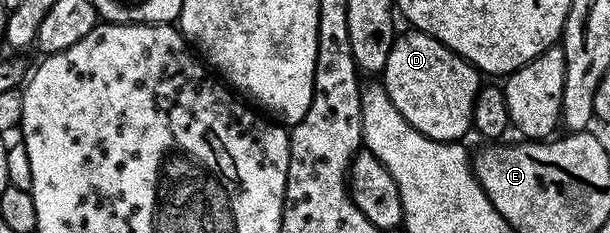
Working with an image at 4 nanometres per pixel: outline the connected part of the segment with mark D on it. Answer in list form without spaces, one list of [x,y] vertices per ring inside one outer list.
[[[408,31],[394,39],[391,54],[387,54],[383,73],[387,94],[391,94],[395,110],[429,140],[460,141],[461,135],[473,127],[473,107],[483,87],[482,73],[426,32]]]

